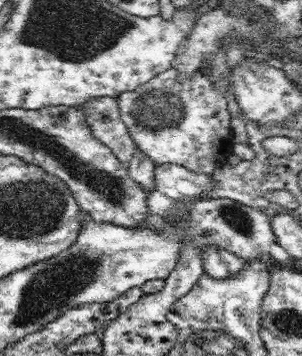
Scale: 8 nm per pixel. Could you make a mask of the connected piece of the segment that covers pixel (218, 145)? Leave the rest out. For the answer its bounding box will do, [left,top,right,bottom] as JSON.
[117,64,235,176]

